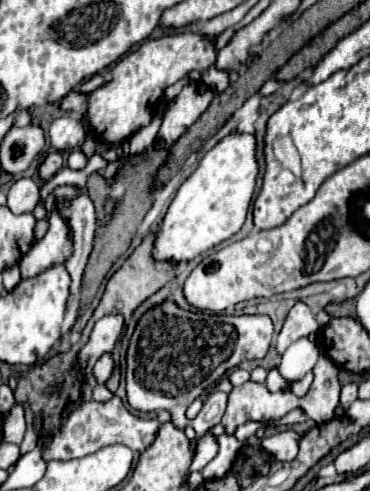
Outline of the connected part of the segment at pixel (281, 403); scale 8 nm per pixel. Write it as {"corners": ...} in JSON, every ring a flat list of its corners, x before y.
{"corners":[[247,381,229,393,227,411,221,425,225,427,227,435,235,435,235,429,247,421,279,419,297,407,299,397,295,397,291,391,271,393,265,385]]}

